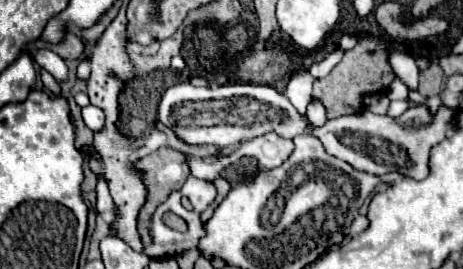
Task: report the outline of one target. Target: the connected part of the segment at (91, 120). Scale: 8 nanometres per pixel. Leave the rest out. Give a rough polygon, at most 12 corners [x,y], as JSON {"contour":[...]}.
{"contour":[[96,106],[82,108],[84,124],[92,132],[104,130],[104,112]]}

